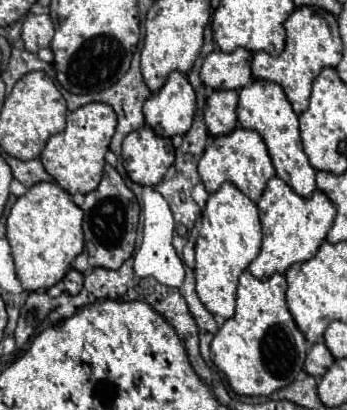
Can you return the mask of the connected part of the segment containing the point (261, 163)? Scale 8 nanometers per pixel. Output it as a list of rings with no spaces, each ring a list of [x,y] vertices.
[[[235,127],[231,133],[215,137],[213,143],[205,149],[203,157],[199,159],[199,175],[209,193],[215,193],[225,181],[229,181],[257,203],[265,189],[265,183],[275,175],[275,169],[261,135],[257,135],[257,131]]]

